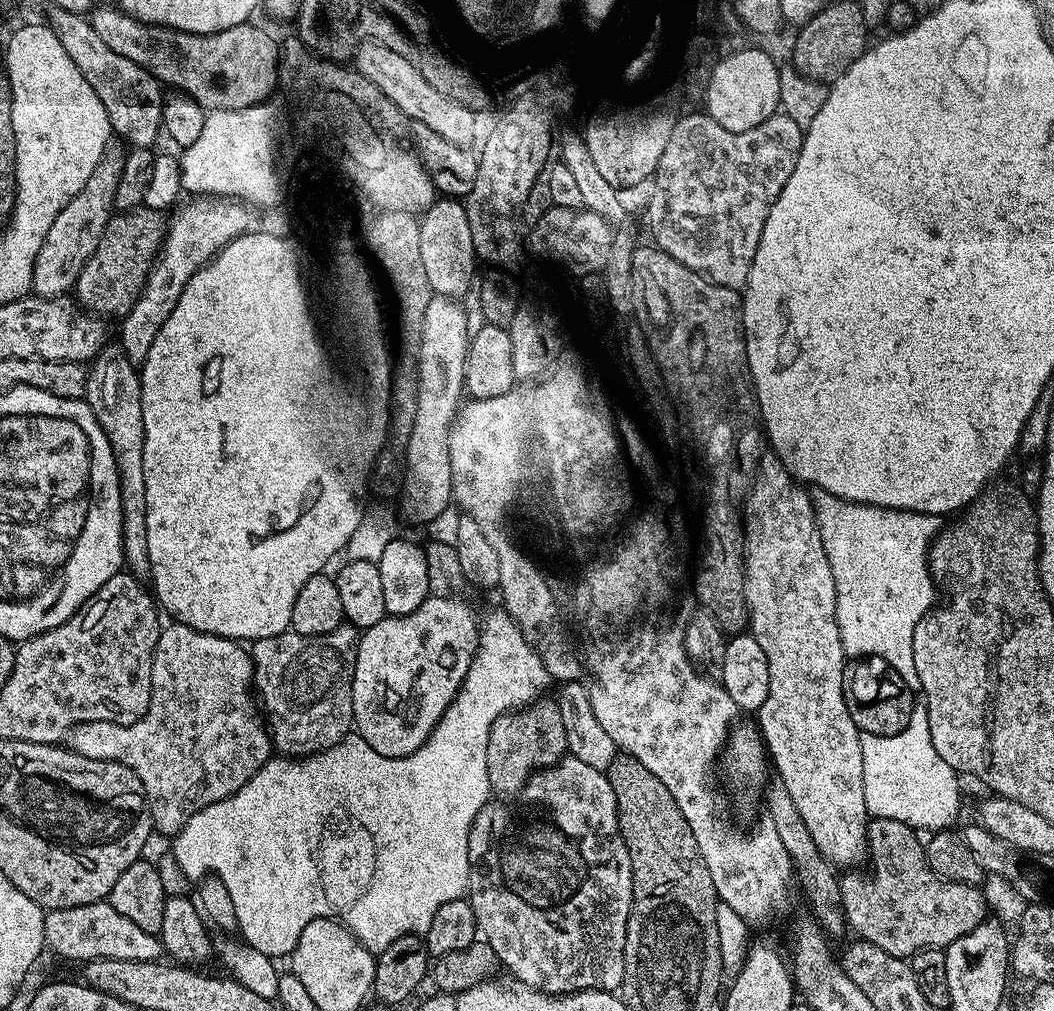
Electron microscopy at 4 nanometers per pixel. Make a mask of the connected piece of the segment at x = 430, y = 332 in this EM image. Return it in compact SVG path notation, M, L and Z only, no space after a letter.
M433 295L430 307L426 309L426 323L422 326L422 350L420 351L420 382L418 388L418 415L414 420L414 431L410 434L410 446L406 450L406 466L404 467L404 490L402 501L404 500L404 512L408 516L413 516L416 520L436 520L444 511L448 504L453 503L452 498L452 471L450 470L450 432L452 424L456 421L456 413L459 412L462 401L465 399L464 371L466 370L466 354L468 353L468 342L470 339L470 327L468 328L468 312L463 308L459 299L451 296Z

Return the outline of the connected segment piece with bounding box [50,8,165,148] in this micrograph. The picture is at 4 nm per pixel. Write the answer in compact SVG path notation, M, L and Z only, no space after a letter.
M61 8L53 11L51 27L60 38L60 44L66 54L73 59L74 65L86 78L86 82L93 88L98 102L106 110L106 118L110 120L113 133L125 145L133 144L136 148L148 148L156 140L156 135L162 132L161 120L165 101L160 100L162 85L146 70L126 58L105 47L94 34L91 23L83 15L67 12Z

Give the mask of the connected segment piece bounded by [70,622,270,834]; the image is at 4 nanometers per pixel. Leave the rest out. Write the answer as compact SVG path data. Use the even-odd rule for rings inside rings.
M172 622L161 627L160 637L156 643L156 649L152 655L152 669L150 670L150 700L148 709L142 718L138 718L138 722L133 724L99 724L98 722L90 722L80 724L79 727L73 729L70 734L71 751L82 754L86 758L94 758L95 760L109 760L110 762L118 762L122 766L126 766L130 770L134 770L134 774L138 774L138 778L144 787L144 795L148 797L148 812L152 816L152 822L155 831L165 834L175 834L183 828L184 823L196 811L200 811L206 806L232 796L247 780L260 769L260 765L269 759L270 753L270 736L267 731L260 729L260 724L252 716L244 716L244 712L240 709L240 700L236 697L236 668L247 669L250 664L250 656L247 651L244 652L239 643L235 640L225 640L223 636L211 636L205 632L194 630L190 626L179 622Z

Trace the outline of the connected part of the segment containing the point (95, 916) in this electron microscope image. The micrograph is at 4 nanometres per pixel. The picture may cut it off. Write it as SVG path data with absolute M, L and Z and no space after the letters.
M107 902L54 910L44 917L44 942L64 960L87 962L100 959L122 959L126 962L159 961L162 956L159 939L134 926L130 918L122 918Z

